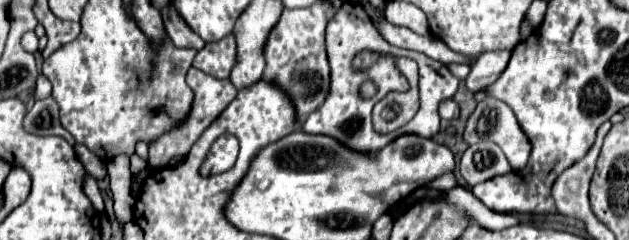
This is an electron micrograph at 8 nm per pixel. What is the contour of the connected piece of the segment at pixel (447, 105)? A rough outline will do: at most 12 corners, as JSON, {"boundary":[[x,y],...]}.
{"boundary":[[442,100],[442,120],[458,118],[458,104]]}

